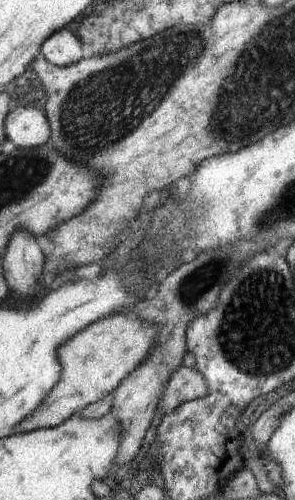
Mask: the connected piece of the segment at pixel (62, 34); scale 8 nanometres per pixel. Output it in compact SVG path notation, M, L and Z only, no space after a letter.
M64 27L44 40L40 46L40 55L60 68L72 66L84 58L82 46L80 40Z

